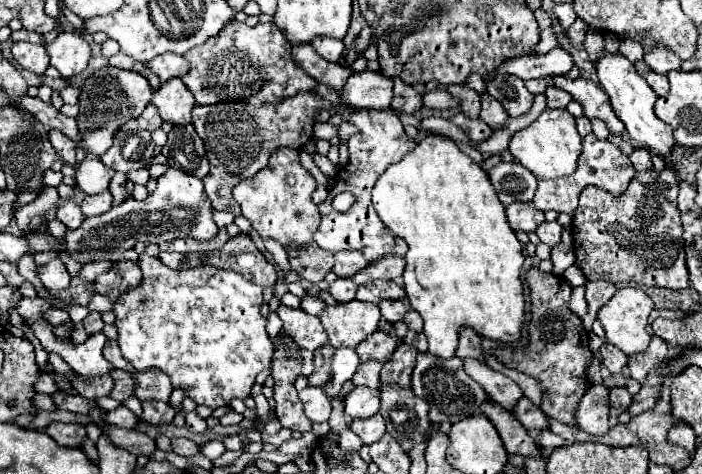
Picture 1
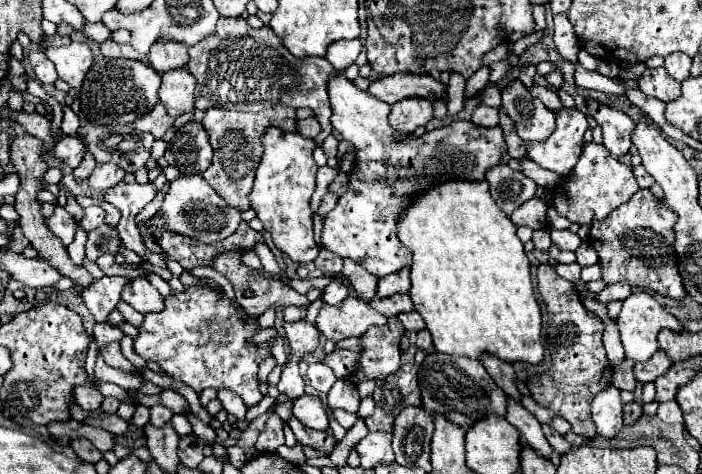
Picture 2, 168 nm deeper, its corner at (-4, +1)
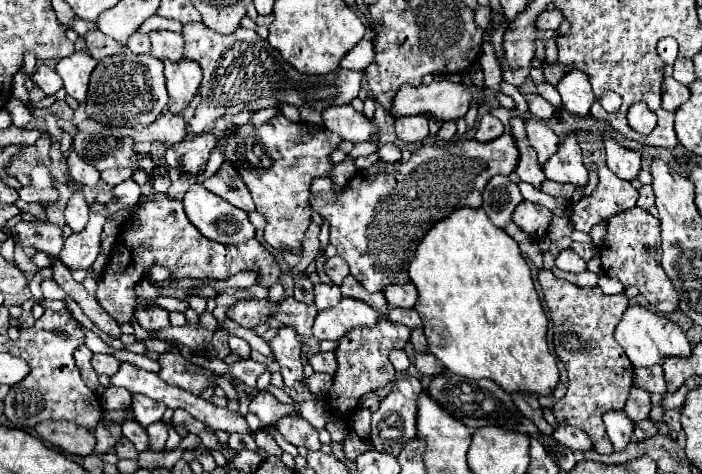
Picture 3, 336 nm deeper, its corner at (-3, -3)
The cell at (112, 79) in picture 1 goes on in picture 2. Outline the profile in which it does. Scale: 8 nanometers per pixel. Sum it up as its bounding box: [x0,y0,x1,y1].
[82,58,160,124]

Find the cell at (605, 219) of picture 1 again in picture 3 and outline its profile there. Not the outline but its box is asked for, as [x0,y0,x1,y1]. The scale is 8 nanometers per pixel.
[601,208,679,312]

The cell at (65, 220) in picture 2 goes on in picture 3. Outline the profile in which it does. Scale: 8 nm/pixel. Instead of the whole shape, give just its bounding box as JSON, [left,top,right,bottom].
[9,220,63,256]

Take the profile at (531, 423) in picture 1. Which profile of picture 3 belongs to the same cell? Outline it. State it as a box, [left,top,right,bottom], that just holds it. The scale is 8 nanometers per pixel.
[553,426,593,452]

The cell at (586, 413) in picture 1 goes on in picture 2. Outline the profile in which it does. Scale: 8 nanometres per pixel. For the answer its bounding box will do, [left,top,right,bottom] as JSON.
[592,384,622,438]

